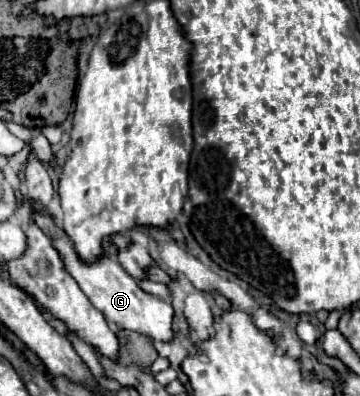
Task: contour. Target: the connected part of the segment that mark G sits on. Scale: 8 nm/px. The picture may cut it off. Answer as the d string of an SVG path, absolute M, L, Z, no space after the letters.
M37 212L37 224L45 230L45 234L49 234L53 238L53 246L57 246L59 254L65 258L65 268L67 272L77 280L77 284L81 286L83 294L91 300L91 304L109 320L113 322L117 328L125 328L125 330L133 330L139 334L145 334L153 340L161 340L161 342L171 342L175 338L173 332L173 316L175 310L169 302L155 298L153 294L147 294L139 288L139 284L125 274L125 270L121 268L121 264L111 258L111 256L103 256L93 264L85 264L77 258L77 252L73 250L73 244L69 242L69 238L65 238L65 232L61 226L57 226L57 222L51 216L45 216L41 212Z

